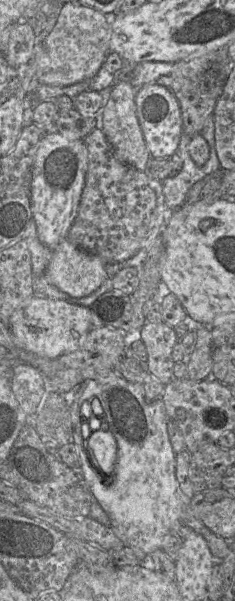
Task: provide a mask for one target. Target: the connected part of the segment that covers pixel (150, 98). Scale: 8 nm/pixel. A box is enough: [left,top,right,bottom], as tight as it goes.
[135,83,183,159]

